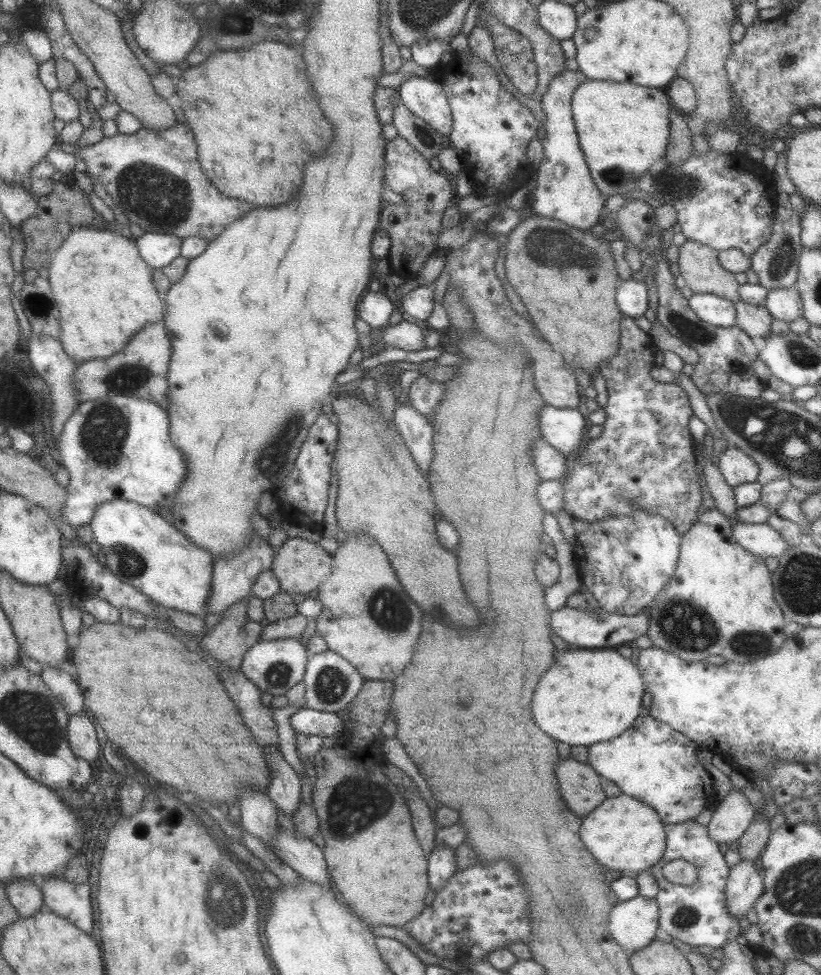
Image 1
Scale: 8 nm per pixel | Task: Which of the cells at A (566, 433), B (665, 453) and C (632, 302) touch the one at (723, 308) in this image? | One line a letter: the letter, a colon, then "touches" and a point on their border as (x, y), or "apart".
A: apart
B: apart
C: apart

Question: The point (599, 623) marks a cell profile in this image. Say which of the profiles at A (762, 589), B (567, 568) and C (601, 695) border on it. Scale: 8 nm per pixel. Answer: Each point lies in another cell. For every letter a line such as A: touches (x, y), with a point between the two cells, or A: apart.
A: touches (649, 622)
B: touches (558, 608)
C: touches (593, 648)

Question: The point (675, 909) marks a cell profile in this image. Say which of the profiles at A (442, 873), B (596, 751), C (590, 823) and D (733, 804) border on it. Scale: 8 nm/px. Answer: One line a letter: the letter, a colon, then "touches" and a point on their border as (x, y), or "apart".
A: apart
B: touches (679, 821)
C: touches (664, 847)
D: touches (710, 837)

